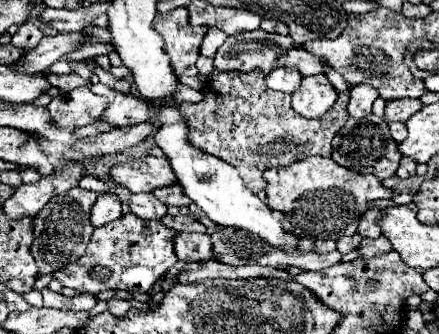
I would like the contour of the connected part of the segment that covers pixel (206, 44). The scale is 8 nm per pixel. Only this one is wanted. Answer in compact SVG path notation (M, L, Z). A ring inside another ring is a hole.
M208 29L206 37L204 37L202 45L200 45L200 53L206 55L206 57L214 57L216 49L218 49L226 39L228 39L228 35L226 35L224 31L220 31L220 29Z

